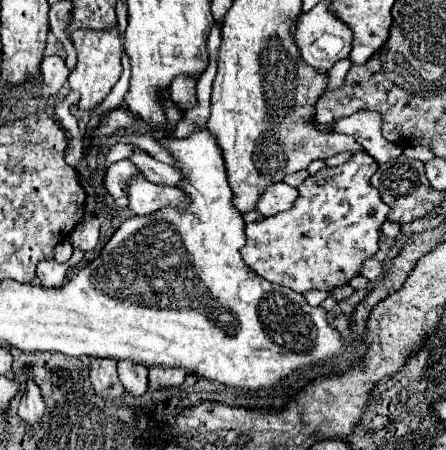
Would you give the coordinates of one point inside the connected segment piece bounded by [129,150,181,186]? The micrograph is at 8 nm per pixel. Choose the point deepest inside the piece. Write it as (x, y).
(155, 171)

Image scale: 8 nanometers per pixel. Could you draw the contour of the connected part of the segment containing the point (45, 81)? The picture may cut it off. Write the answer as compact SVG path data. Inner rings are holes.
M47 56L41 62L39 74L41 74L41 96L57 94L69 78L69 70L67 70L63 58L59 58L59 56Z

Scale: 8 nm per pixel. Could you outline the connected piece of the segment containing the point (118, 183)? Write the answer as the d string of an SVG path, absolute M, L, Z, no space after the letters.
M119 160L119 162L111 164L109 170L105 172L105 178L103 178L103 186L105 186L107 194L111 198L125 196L125 192L127 192L127 180L131 176L135 176L135 174L139 174L139 170L129 160Z

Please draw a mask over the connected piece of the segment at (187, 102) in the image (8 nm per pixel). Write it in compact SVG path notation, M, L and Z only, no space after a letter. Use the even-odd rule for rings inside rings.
M177 76L173 80L173 100L181 106L181 108L191 108L197 98L195 98L195 80L189 80L187 76Z

